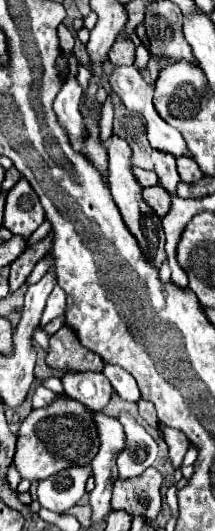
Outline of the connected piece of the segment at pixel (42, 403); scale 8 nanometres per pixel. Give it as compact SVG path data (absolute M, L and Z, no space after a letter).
M40 385L40 387L34 391L34 395L32 395L32 405L34 405L34 407L46 407L54 397L56 397L54 391L50 391L50 389L46 389L46 387Z

